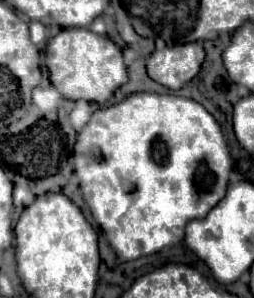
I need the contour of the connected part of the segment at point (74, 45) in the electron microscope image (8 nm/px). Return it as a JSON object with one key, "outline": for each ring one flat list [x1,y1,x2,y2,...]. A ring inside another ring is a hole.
{"outline":[[61,29,53,39,49,39,45,61,53,87,65,99,105,103,113,97,115,89,127,83,127,67,123,63,121,49,109,37,97,35,89,29]]}

